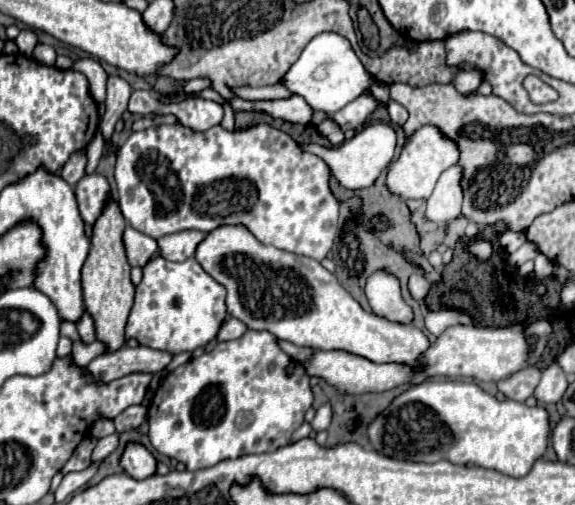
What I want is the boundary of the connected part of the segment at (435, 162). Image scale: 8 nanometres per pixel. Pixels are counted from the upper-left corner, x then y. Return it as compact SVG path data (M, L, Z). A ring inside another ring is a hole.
M424 126L418 128L416 134L412 134L410 142L404 146L400 158L390 164L388 168L388 188L390 192L406 198L406 200L416 200L416 198L428 198L432 194L432 188L436 186L436 180L444 170L450 166L458 164L460 158L460 148L456 148L454 140L448 140L436 126Z

